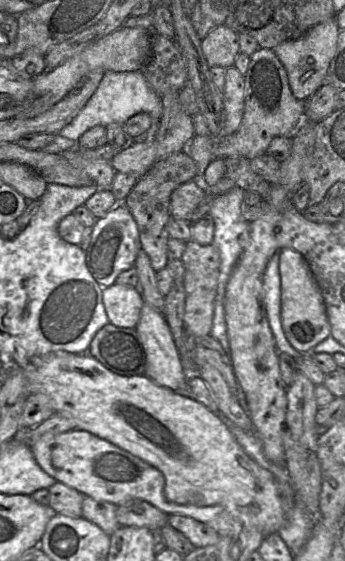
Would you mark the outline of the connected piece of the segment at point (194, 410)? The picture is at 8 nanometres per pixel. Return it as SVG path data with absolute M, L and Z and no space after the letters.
M54 352L54 353L45 354L45 355L41 355L41 356L34 356L33 358L31 358L29 364L26 367L16 367L16 368L22 368L22 369L25 370L26 388L27 388L28 394L40 393L40 394L47 395L51 399L51 401L54 405L55 412L57 412L60 415L68 418L74 424L75 429L77 428L77 429L88 431L88 432L98 436L99 438L102 438L102 439L116 445L117 447L133 454L134 456L137 456L138 458L142 459L143 461L149 463L153 467L160 470L162 472L162 474L164 475L164 478L165 478L164 496L170 502L180 504L180 505L197 505L197 506L221 505L234 518L234 520L237 521L242 527L255 527L256 529L258 529L263 534L263 536L267 536L267 535L272 534L272 533L278 533L278 530L283 525L284 520L285 520L285 511L284 511L284 508L283 508L281 497L279 496L279 479L272 472L270 472L269 470L266 470L265 468L259 466L252 458L250 458L245 453L243 448L239 445L239 443L236 441L236 439L234 438L232 433L227 429L227 427L223 424L223 422L217 417L217 415L212 413L203 404L201 404L201 403L199 403L199 402L197 402L197 401L195 401L191 398L185 397L185 396L181 395L180 393L172 391L168 388L162 387L162 386L156 384L155 382L153 382L150 378L148 378L145 375L122 376L122 375L118 375L116 373L113 373L112 371L108 370L104 365L102 365L97 359L95 359L94 357L89 355L88 353L72 354L72 353L67 353L67 352Z

